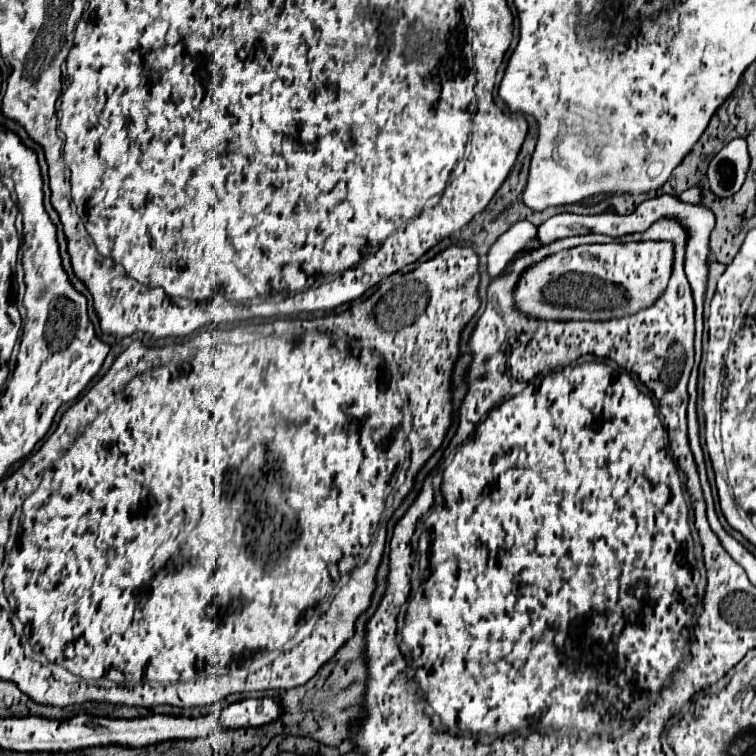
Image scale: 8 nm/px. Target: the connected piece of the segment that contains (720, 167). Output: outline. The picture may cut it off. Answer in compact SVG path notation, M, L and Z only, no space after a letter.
M743 138L725 144L709 162L707 182L717 198L729 198L739 192L749 170L749 152Z

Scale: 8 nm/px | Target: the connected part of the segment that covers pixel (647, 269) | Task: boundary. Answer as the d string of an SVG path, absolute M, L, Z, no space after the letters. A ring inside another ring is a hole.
M669 242L587 244L563 250L531 266L515 290L515 306L527 316L545 320L611 320L651 306L665 290L673 264ZM599 284L613 284L621 292L603 292Z

